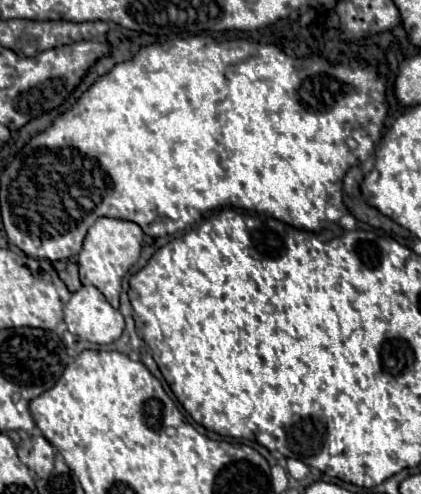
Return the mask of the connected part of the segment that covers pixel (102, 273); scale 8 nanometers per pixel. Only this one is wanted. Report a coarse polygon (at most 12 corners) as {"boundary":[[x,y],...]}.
{"boundary":[[98,218],[78,254],[80,280],[118,308],[142,228]]}

